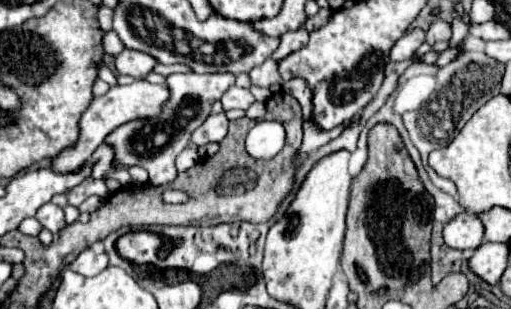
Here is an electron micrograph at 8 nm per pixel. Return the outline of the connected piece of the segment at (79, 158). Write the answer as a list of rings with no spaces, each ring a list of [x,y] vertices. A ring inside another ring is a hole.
[[[135,80],[129,86],[113,86],[105,96],[95,96],[91,106],[81,116],[81,134],[79,134],[77,146],[63,150],[53,160],[53,170],[57,170],[57,172],[73,172],[73,170],[77,170],[81,164],[85,164],[91,158],[95,148],[117,126],[121,126],[125,122],[131,122],[131,120],[137,120],[137,118],[157,118],[159,110],[163,110],[163,102],[167,102],[169,96],[171,96],[171,92],[167,90],[167,86],[151,84],[147,80]]]

